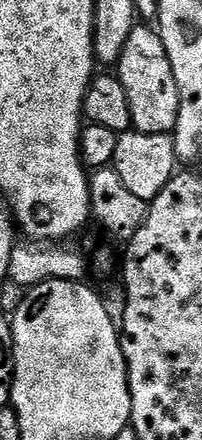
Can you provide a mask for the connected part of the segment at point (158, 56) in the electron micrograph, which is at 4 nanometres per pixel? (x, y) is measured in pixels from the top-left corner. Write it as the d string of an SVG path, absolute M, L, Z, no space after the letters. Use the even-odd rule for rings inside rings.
M136 25L133 33L129 33L129 41L125 41L125 49L117 64L117 78L121 81L121 85L125 85L125 97L129 97L132 128L141 133L171 135L179 116L179 90L173 77L173 65L169 65L169 53L165 53L165 45L154 26Z

